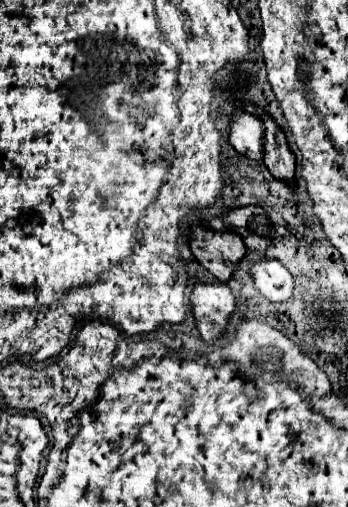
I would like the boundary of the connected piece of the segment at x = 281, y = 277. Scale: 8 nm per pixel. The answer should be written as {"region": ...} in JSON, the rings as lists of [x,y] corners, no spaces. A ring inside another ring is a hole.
{"region":[[[264,260],[264,262],[252,264],[250,274],[254,276],[256,288],[270,302],[286,302],[292,298],[294,276],[278,260]]]}

